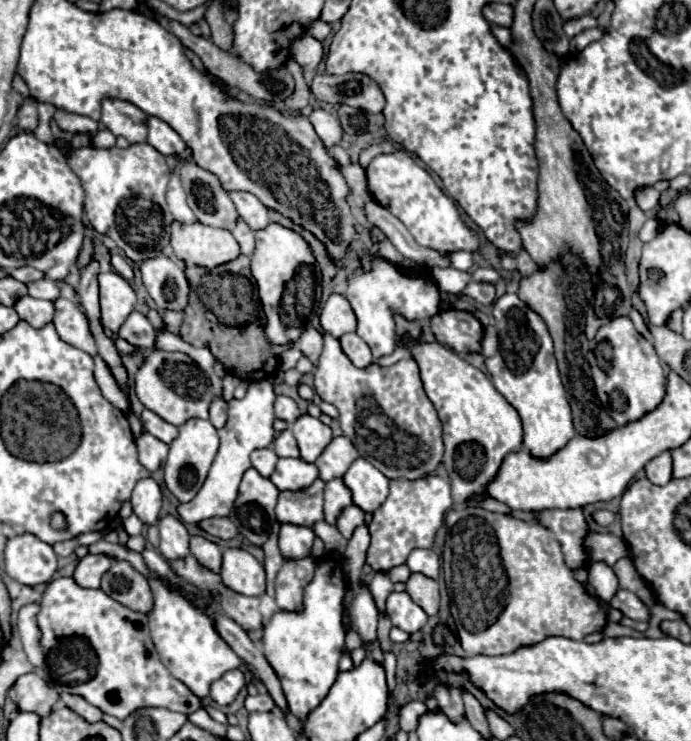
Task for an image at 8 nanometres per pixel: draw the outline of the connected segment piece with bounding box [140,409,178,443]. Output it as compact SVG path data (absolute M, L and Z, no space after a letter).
M144 409L142 415L140 415L140 421L142 421L142 427L152 433L154 437L158 437L160 441L164 443L172 443L174 437L178 435L178 427L170 425L168 421L164 421L162 417L158 417L154 411L150 409Z

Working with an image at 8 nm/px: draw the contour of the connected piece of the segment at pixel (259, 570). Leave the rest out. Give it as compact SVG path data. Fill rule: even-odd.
M226 549L222 561L222 583L242 595L262 595L266 591L264 567L244 549Z

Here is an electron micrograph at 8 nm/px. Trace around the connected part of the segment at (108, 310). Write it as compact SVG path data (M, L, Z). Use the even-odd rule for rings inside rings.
M114 271L100 273L98 283L100 283L102 323L106 329L116 333L126 321L126 317L134 311L136 293L128 285L128 281Z

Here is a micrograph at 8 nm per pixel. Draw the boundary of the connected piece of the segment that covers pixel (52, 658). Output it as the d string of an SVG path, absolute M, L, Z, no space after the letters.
M70 577L48 583L40 601L38 625L42 631L42 647L46 653L46 667L50 667L48 677L52 683L66 693L84 697L94 707L102 709L102 713L108 713L116 719L126 719L130 713L142 707L166 707L184 715L190 715L202 707L200 699L182 681L174 679L158 659L148 633L148 617L116 603L100 589L84 589Z

